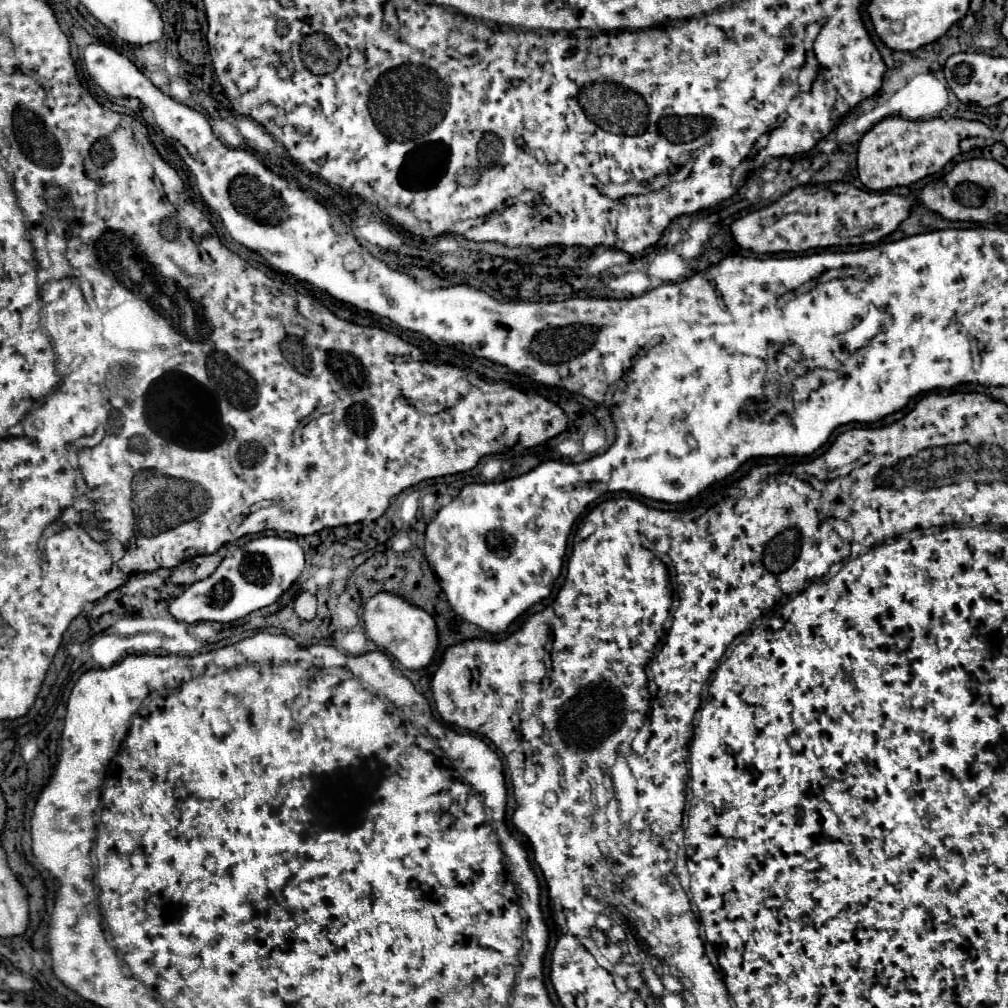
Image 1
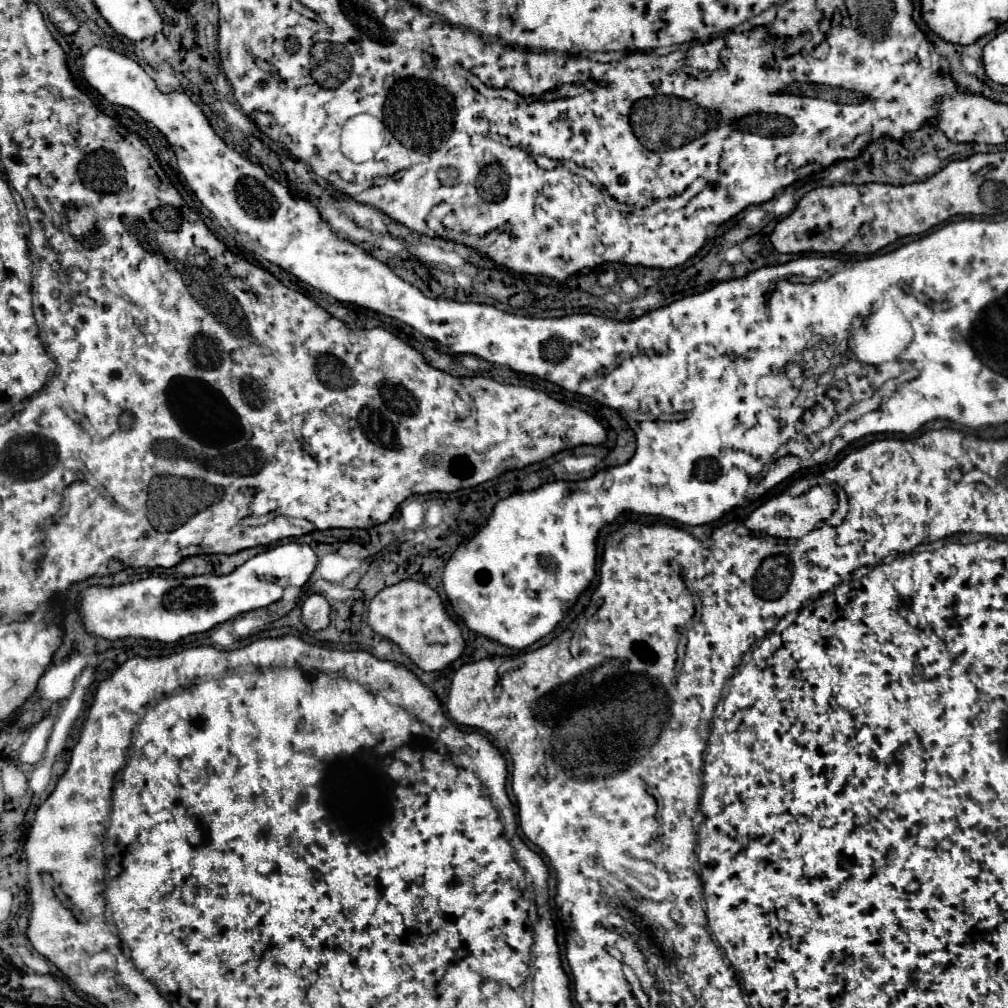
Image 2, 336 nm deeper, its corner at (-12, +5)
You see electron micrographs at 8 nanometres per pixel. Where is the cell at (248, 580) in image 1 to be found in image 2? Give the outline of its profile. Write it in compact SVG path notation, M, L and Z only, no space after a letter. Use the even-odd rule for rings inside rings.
M282 543L276 545L264 553L258 553L238 569L234 569L228 575L200 575L200 577L184 577L184 579L171 579L156 574L152 574L146 579L134 581L134 583L124 583L124 585L92 585L88 587L76 605L76 613L82 617L82 627L102 639L116 641L116 639L150 639L150 641L160 641L160 643L174 643L182 637L194 635L194 633L204 633L212 629L214 625L220 625L224 621L234 619L240 613L252 611L252 609L262 609L268 607L270 603L278 601L282 597L282 591L290 585L302 587L310 575L316 569L316 553L310 549L310 545L304 543Z

